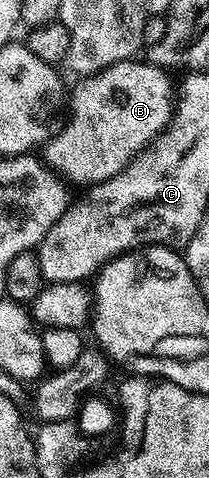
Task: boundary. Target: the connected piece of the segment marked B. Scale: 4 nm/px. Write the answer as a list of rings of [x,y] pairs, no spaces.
[[[129,60],[81,77],[77,81],[80,83],[70,90],[72,115],[69,116],[68,123],[61,130],[59,127],[43,147],[42,158],[48,169],[69,183],[77,182],[80,188],[94,186],[122,173],[129,162],[164,131],[171,118],[174,86],[171,86],[168,74],[167,69],[153,66],[147,60]]]

